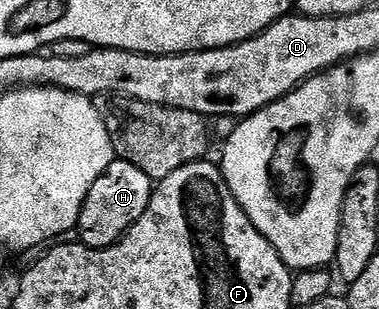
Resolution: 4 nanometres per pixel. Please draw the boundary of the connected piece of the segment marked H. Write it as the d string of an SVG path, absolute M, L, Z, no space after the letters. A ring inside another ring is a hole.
M114 160L107 172L91 184L91 192L87 192L87 200L83 200L76 228L81 245L93 250L114 246L136 224L139 216L147 212L154 189L154 179L149 178L147 172L135 168L135 164L130 162Z

